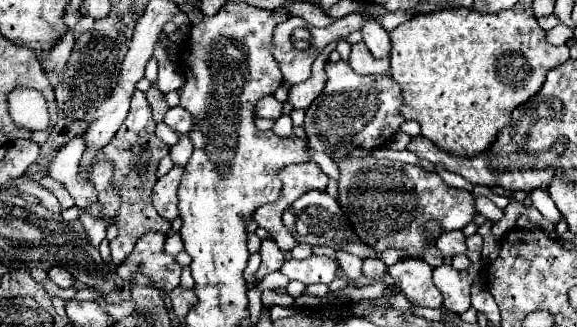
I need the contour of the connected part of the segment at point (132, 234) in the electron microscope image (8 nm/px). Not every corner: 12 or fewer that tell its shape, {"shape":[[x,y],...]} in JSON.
{"shape":[[143,92],[109,146],[121,194],[118,236],[121,264],[149,230],[171,222],[151,204],[157,166],[169,146],[155,136]]}

